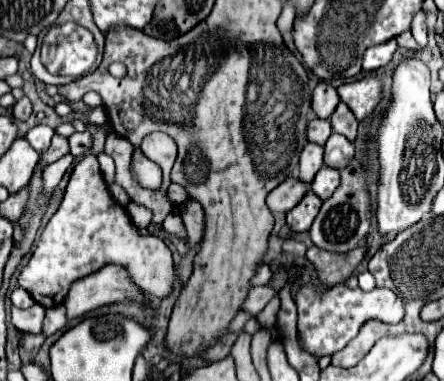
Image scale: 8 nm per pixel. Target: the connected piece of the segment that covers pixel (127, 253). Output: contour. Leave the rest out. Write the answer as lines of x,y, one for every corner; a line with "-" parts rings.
90,153
76,163
64,199
44,227
28,265
20,271
18,285
26,289
42,307
52,307
64,301
72,281
100,271
110,263
130,269
132,283
148,295
166,297
172,291
174,265
170,249
160,237
140,235
134,229
126,211
120,209
120,205
116,205
106,191
96,155

